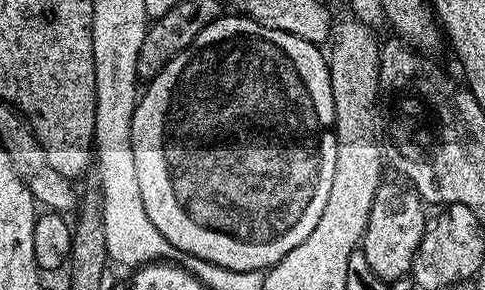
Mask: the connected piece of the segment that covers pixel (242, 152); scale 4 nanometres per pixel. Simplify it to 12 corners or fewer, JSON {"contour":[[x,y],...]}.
{"contour":[[208,24],[133,116],[173,248],[266,272],[337,172],[329,62]]}

